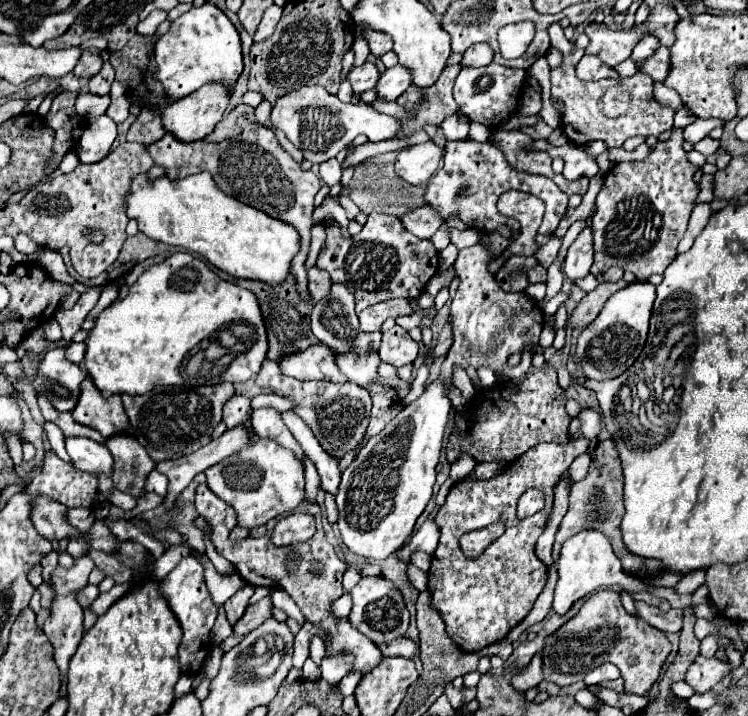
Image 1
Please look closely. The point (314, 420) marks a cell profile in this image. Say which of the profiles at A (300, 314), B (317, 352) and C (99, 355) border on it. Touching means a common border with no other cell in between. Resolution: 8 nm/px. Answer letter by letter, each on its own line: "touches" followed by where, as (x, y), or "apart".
A: touches (272, 360)
B: touches (307, 380)
C: touches (259, 369)

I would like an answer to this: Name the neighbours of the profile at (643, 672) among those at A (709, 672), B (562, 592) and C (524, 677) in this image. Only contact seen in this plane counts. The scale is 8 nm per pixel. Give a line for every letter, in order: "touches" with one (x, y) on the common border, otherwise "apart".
A: apart
B: touches (597, 590)
C: touches (541, 665)

